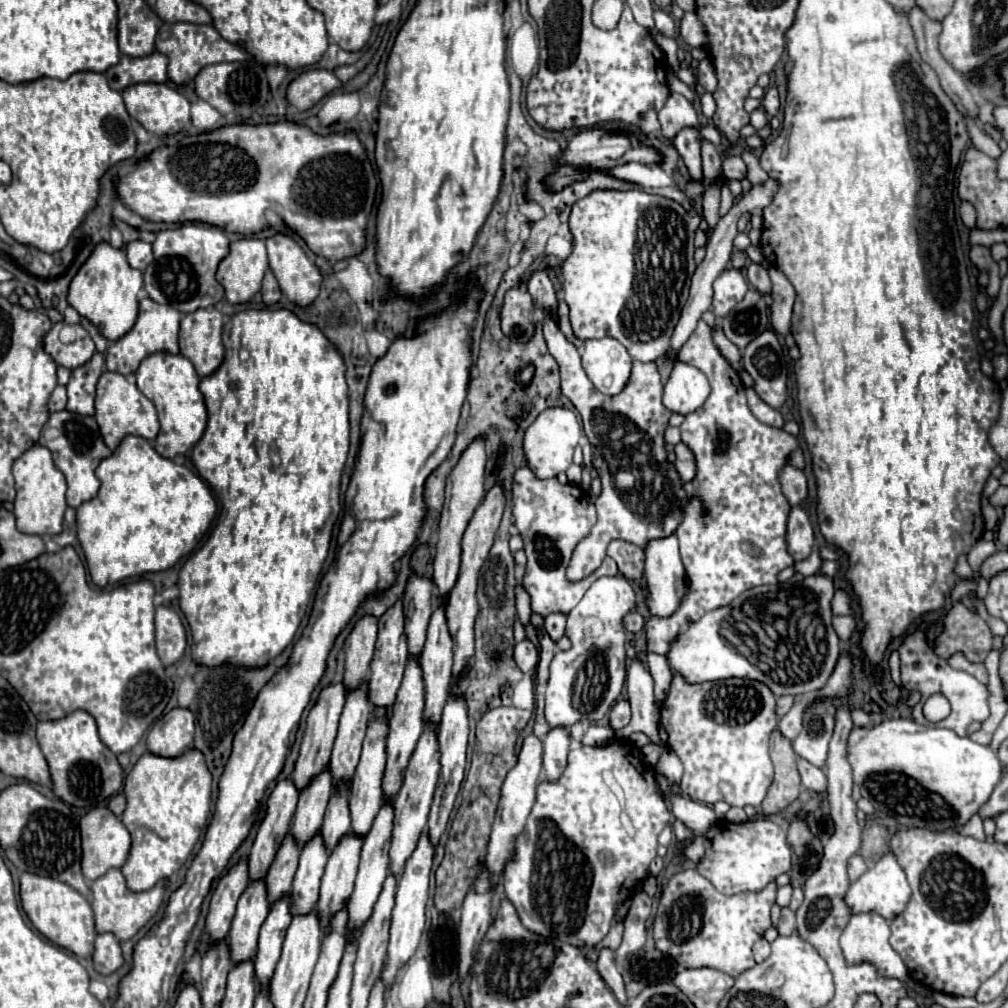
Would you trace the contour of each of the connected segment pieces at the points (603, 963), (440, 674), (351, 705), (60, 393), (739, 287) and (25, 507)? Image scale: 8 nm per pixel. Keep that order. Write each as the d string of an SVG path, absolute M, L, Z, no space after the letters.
M608 947L598 949L596 969L598 969L598 973L602 975L602 979L606 981L606 985L612 989L612 993L616 995L618 1003L620 1003L622 1007L626 1007L626 1005L628 1005L626 987L624 987L624 981L622 981L620 971L618 971L616 965L614 965L614 951L612 951L612 949L608 949Z
M436 607L430 617L428 639L426 639L426 645L420 655L420 667L422 667L422 675L424 675L424 687L426 687L426 691L424 691L424 721L438 723L438 719L442 719L442 707L446 705L448 689L450 689L450 681L452 681L452 639L448 635L446 617L444 617L442 607Z
M366 687L348 693L330 759L330 773L334 781L352 781L362 751L362 739L366 737L370 711L372 707L368 701Z
M56 387L48 399L48 413L56 413L56 411L62 411L66 407L66 387Z
M726 269L714 281L714 313L716 317L724 317L748 291L748 281L742 271Z
M34 445L28 449L12 467L14 479L16 479L16 499L14 499L14 515L16 515L16 527L22 533L28 535L58 535L62 533L64 523L64 511L66 511L66 479L64 475L54 467L52 453L42 447Z

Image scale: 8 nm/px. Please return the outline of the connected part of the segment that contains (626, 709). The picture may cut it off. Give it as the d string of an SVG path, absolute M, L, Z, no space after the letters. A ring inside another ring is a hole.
M618 699L612 709L610 709L610 727L614 731L626 727L630 723L630 701L628 699Z

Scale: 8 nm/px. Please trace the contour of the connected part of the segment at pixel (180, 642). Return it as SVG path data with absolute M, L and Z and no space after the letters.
M160 605L156 609L156 647L164 667L176 663L186 649L186 631L176 611Z

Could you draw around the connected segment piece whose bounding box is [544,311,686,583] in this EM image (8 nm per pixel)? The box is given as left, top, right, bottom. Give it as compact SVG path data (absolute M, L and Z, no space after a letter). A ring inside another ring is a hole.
M544 311L544 339L550 355L556 359L562 377L562 393L578 409L586 437L592 445L592 463L602 481L602 493L596 499L598 523L590 535L578 543L566 567L566 581L578 583L592 575L606 557L606 547L612 539L624 539L638 547L646 547L650 539L668 537L676 531L686 493L674 465L666 465L664 429L668 427L670 411L662 405L662 383L656 363L634 361L632 379L622 393L604 397L588 379L580 351L560 331L558 321Z

